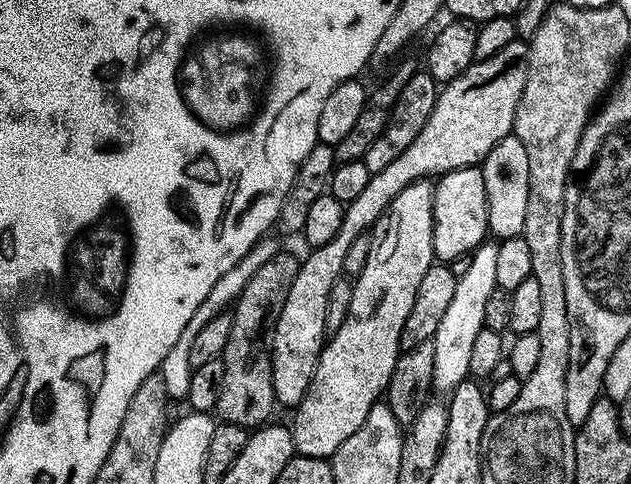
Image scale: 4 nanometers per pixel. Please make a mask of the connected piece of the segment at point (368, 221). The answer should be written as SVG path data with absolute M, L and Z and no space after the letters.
M517 37L505 45L501 53L493 53L493 57L471 63L461 77L449 81L440 90L437 105L433 105L433 113L429 113L429 121L425 121L425 129L417 133L413 145L409 145L409 149L405 149L405 153L401 153L401 157L394 159L386 169L381 169L381 173L372 175L364 191L345 204L337 237L326 245L310 248L306 252L308 255L302 256L297 277L293 277L293 285L289 285L289 297L285 297L285 305L281 305L281 313L271 332L273 393L280 408L298 407L313 381L313 373L328 334L325 329L325 305L329 289L333 289L333 281L343 275L345 252L349 250L349 245L374 228L401 189L447 171L482 164L489 149L514 132L517 105L525 89L527 48L528 44Z

